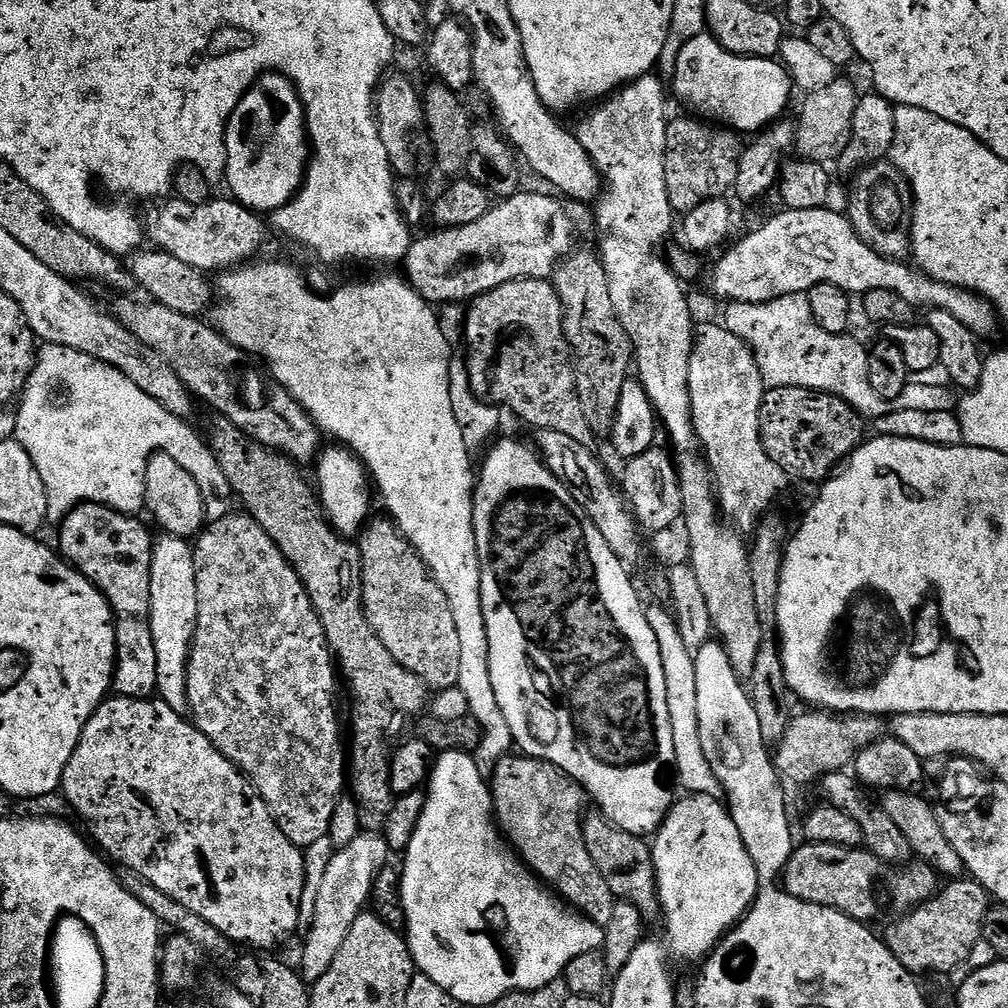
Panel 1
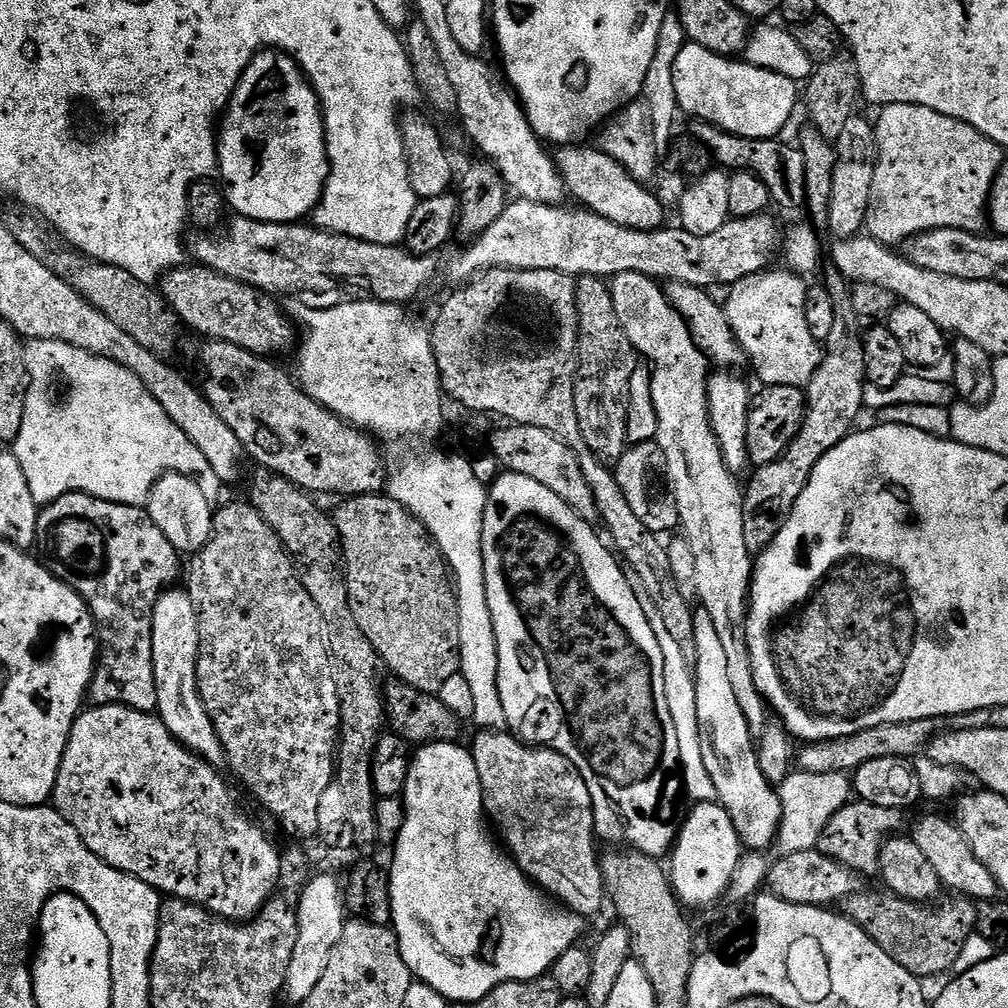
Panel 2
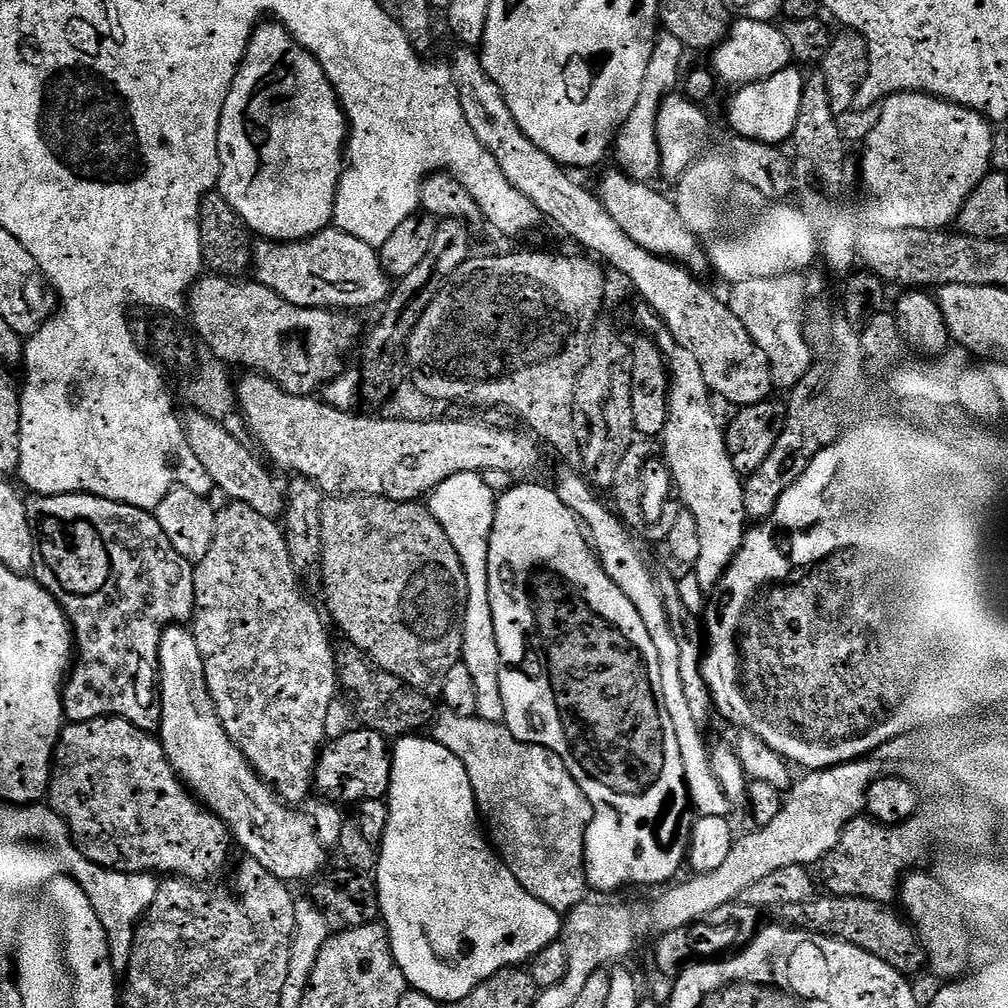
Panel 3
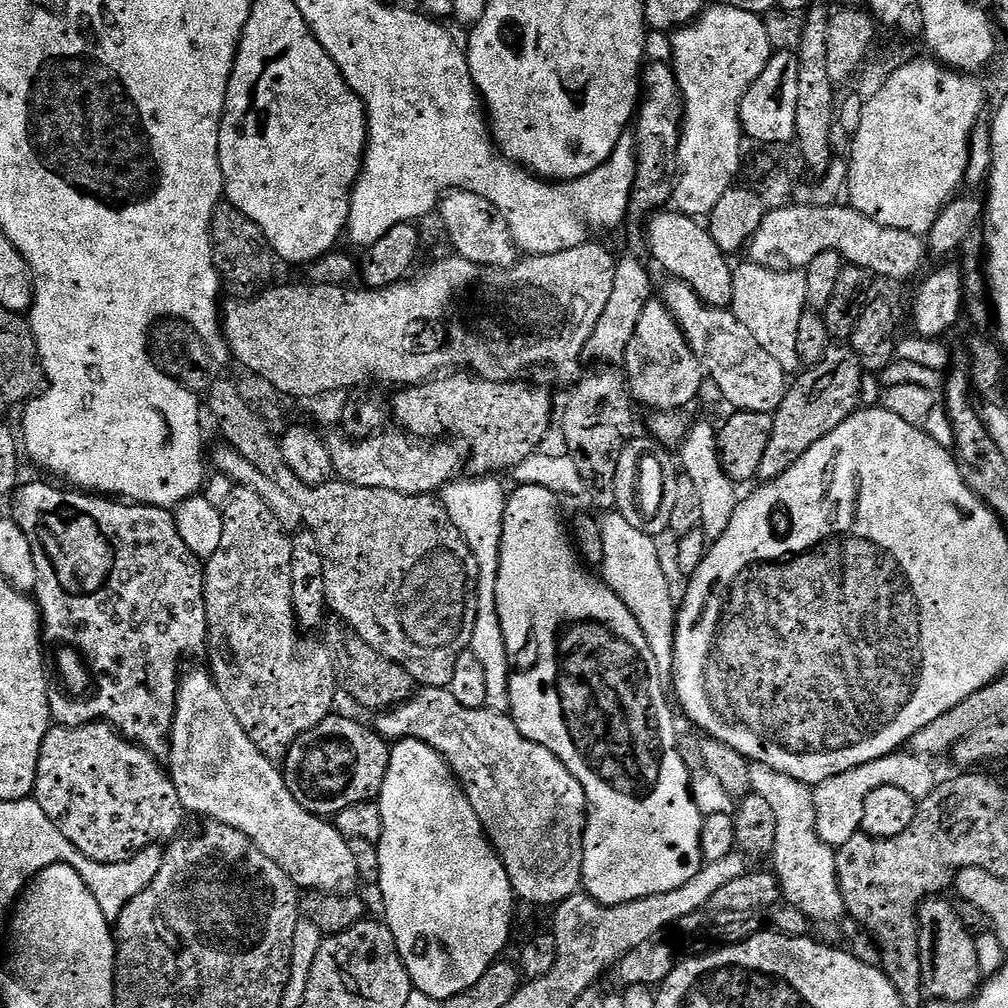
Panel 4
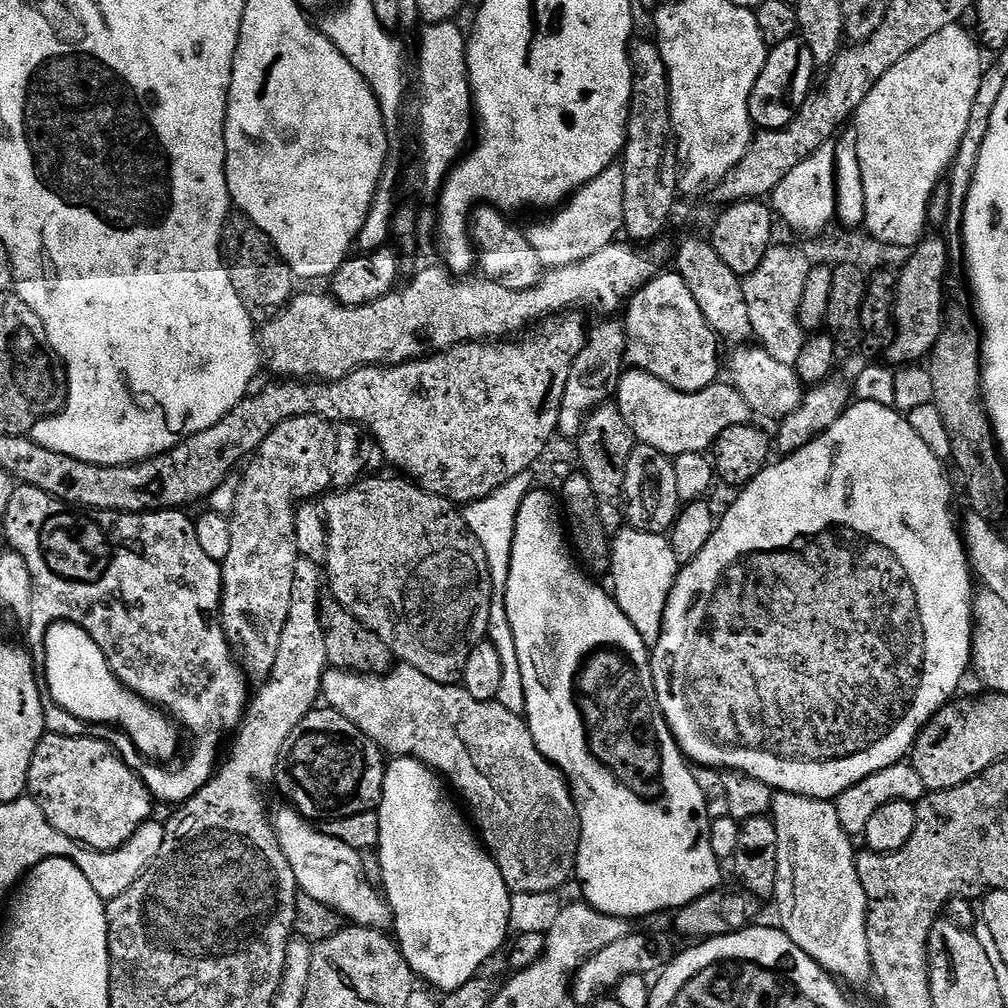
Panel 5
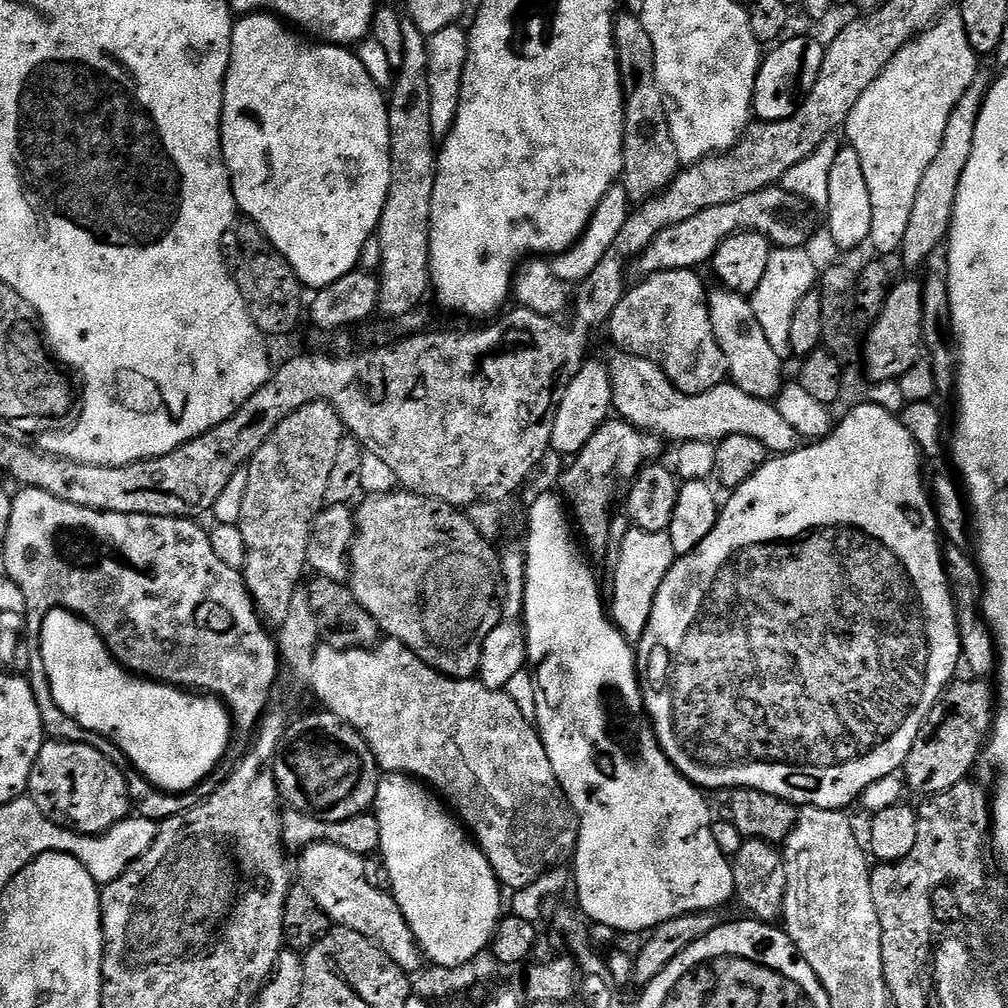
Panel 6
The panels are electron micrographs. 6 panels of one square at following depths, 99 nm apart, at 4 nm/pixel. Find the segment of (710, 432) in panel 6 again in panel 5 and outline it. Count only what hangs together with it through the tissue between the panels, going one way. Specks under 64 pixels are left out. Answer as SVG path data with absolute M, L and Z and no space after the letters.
M633 367L621 376L614 403L622 410L626 426L630 426L639 443L673 458L687 452L707 453L722 430L754 420L746 400L727 382L717 382L697 392L679 392L649 372Z

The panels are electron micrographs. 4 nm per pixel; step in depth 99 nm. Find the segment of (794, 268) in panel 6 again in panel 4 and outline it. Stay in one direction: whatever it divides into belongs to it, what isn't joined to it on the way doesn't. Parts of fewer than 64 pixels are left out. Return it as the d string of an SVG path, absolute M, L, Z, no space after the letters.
M751 262L736 264L732 281L732 303L730 310L758 338L762 350L766 350L782 366L785 372L792 374L801 367L798 358L798 322L808 308L806 294L806 274L803 270L779 272L773 268L763 268Z

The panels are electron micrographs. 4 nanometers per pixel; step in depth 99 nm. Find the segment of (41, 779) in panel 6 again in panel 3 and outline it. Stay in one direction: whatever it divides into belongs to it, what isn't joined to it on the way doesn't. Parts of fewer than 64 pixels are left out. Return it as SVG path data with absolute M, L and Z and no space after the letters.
M100 716L97 720L86 722L72 722L60 733L60 743L54 749L54 763L50 773L50 787L46 793L53 812L58 813L68 828L68 835L79 848L80 853L93 860L98 866L110 868L114 872L146 872L149 874L175 874L177 877L194 880L197 882L208 882L211 876L216 876L228 864L228 847L233 847L232 833L228 827L213 816L203 804L199 803L191 791L186 790L176 771L170 766L166 758L164 748L159 739L151 732L144 732L138 726L134 726L128 720L120 716Z

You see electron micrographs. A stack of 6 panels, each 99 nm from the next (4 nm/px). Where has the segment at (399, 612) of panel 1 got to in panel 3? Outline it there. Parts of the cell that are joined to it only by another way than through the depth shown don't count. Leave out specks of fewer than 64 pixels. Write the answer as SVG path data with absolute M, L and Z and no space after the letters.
M333 496L325 499L322 510L322 554L319 567L324 568L324 596L328 599L327 615L345 632L347 643L358 646L377 668L386 670L402 682L425 694L443 693L446 674L450 666L461 663L464 655L464 615L468 601L468 587L466 586L466 570L462 570L462 558L458 558L458 550L454 550L454 542L446 538L446 530L434 518L434 514L423 503L415 500L398 502L381 496Z

